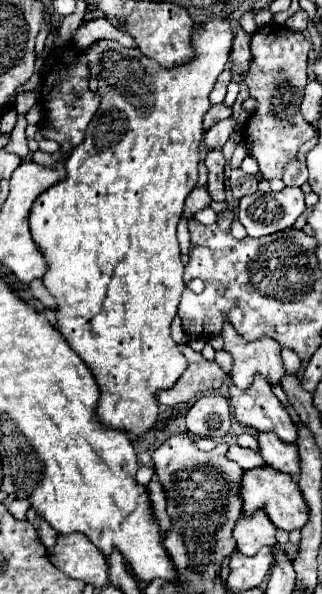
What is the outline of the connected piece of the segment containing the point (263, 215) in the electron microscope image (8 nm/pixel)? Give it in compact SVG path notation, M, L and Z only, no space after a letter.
M284 188L280 192L256 192L240 200L238 218L248 236L262 238L266 234L290 228L306 210L300 188Z

